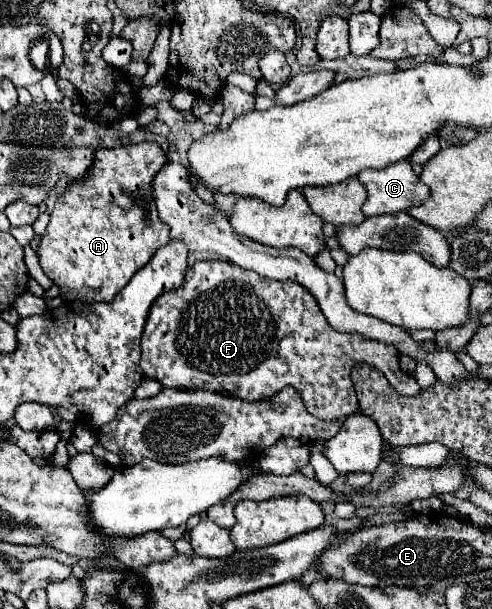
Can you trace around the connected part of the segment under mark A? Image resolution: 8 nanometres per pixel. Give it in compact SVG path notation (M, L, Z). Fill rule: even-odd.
M158 143L98 149L94 171L90 171L82 183L70 183L64 195L56 201L56 207L50 213L50 223L38 247L38 257L44 273L54 281L56 287L60 287L60 297L64 301L114 301L116 293L124 289L130 277L170 241L170 231L164 223L160 223L154 201L150 199L150 179L154 179L154 171L158 171L162 163L166 163L166 155ZM133 197L138 197L138 204Z

